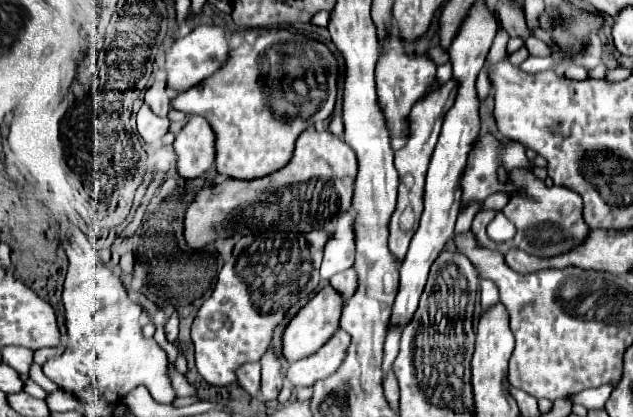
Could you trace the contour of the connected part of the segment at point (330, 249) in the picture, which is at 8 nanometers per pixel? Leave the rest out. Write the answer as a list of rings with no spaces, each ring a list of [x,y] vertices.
[[[353,215],[339,219],[333,239],[325,245],[325,257],[321,263],[321,279],[331,279],[335,273],[341,273],[353,265],[355,245],[353,245]]]

